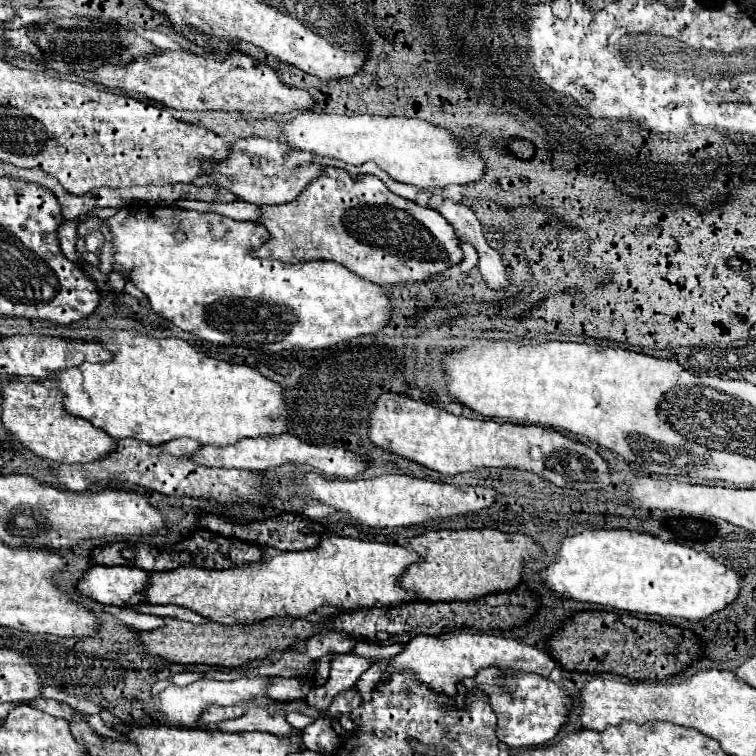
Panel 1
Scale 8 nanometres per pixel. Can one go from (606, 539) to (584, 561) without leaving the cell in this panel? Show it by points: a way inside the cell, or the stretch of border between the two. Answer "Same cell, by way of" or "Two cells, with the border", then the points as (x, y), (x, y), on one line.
Same cell, by way of (595, 549)

